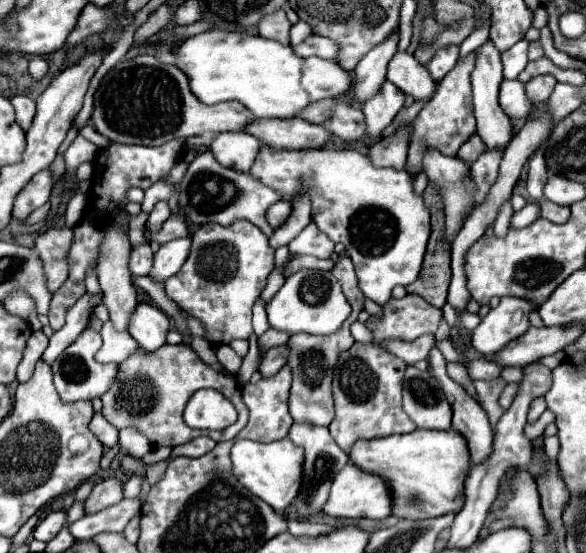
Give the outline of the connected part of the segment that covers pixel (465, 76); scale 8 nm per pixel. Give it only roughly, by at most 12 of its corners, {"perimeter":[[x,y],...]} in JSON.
{"perimeter":[[475,53],[441,79],[413,121],[407,167],[423,151],[455,157],[477,131],[469,75]]}

